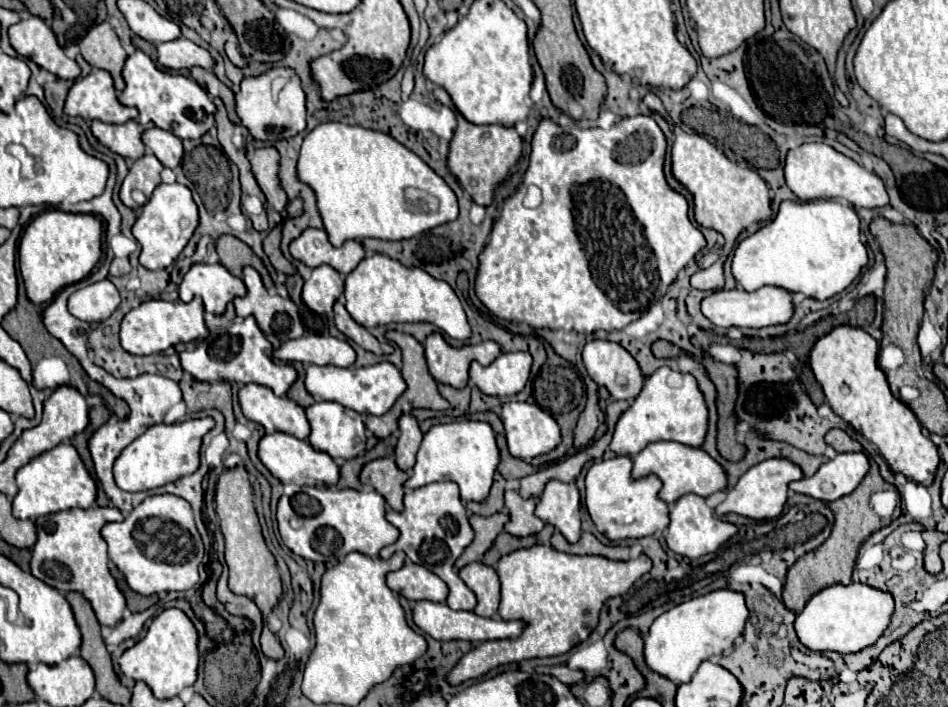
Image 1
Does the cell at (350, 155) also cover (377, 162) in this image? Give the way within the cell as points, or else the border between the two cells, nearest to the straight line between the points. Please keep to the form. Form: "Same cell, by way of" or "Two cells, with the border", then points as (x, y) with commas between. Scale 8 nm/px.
Same cell, by way of (364, 163)

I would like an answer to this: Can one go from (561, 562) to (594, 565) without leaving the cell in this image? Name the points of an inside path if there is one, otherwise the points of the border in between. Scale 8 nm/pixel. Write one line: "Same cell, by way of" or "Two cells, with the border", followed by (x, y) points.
Same cell, by way of (578, 562)

